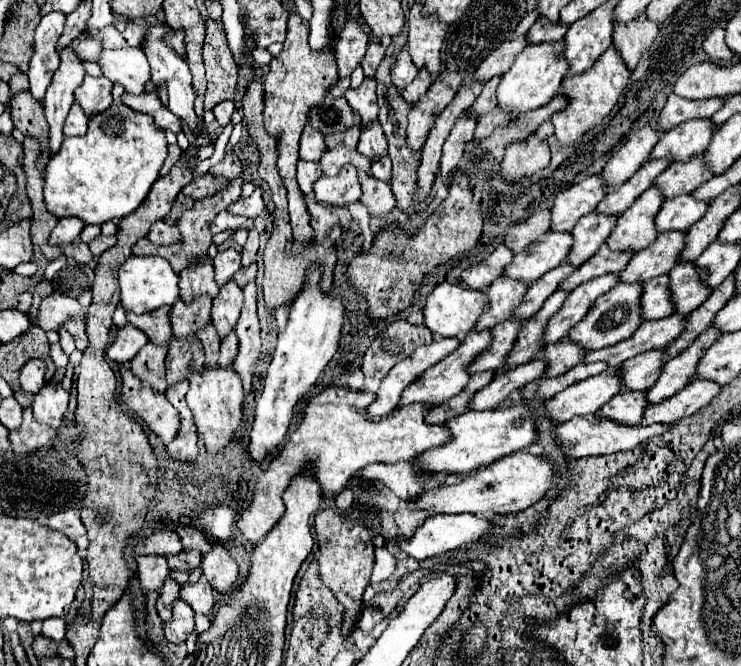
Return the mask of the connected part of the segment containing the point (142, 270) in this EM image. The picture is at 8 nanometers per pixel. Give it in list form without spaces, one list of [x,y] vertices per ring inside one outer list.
[[[128,257],[124,265],[118,269],[120,283],[120,303],[126,311],[132,313],[148,313],[158,309],[160,305],[172,305],[180,297],[178,275],[170,267],[170,263],[162,257]]]

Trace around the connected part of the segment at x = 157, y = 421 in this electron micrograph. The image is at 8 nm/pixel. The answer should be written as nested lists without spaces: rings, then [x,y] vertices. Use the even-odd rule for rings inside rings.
[[[120,365],[120,377],[122,377],[122,403],[132,409],[136,415],[140,415],[146,425],[160,437],[164,445],[168,445],[180,427],[178,411],[170,405],[170,401],[164,397],[164,393],[154,393],[150,385],[144,381],[138,381],[134,373]]]

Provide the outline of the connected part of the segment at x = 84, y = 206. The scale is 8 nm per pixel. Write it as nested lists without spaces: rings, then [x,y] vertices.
[[[116,99],[106,111],[90,119],[88,133],[84,137],[64,137],[60,151],[46,163],[44,169],[44,203],[46,209],[62,217],[78,217],[86,225],[102,225],[112,219],[122,219],[138,209],[138,205],[148,195],[152,183],[158,179],[158,171],[166,159],[166,137],[160,127],[156,127],[154,117],[136,113]]]

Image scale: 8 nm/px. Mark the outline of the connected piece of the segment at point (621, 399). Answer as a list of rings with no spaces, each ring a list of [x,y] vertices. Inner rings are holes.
[[[620,391],[598,411],[598,417],[610,417],[622,425],[638,425],[646,407],[646,393]]]

